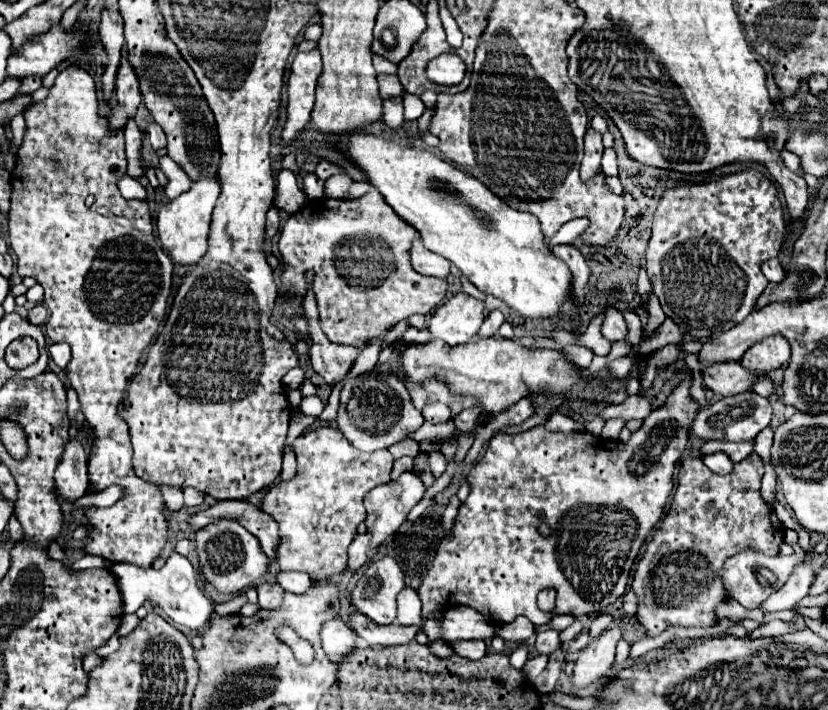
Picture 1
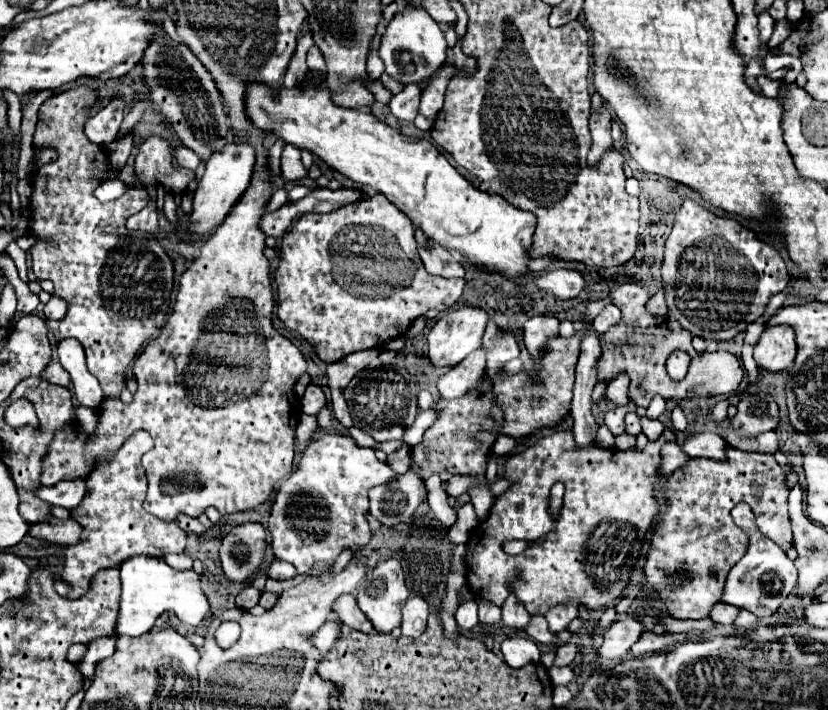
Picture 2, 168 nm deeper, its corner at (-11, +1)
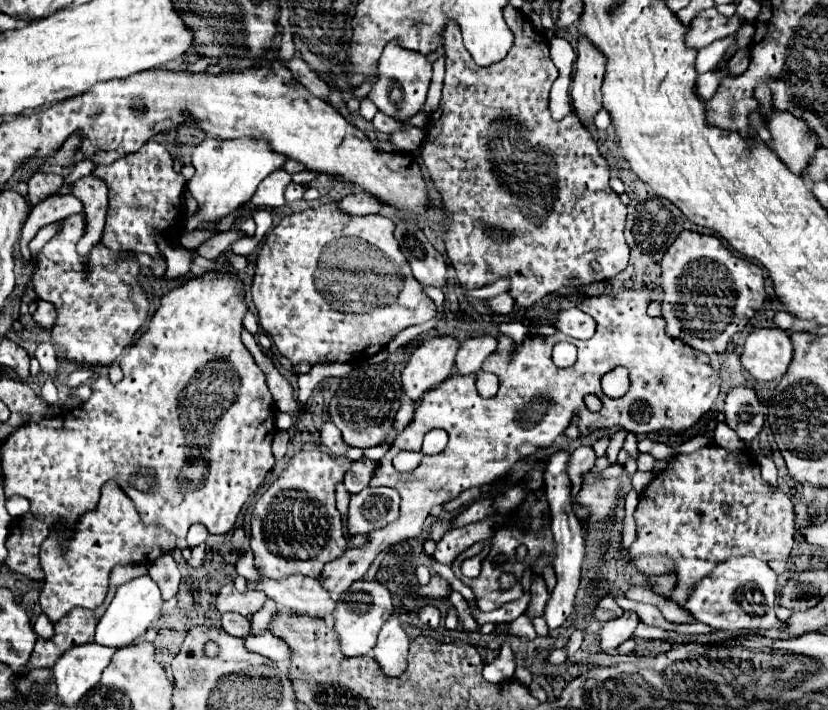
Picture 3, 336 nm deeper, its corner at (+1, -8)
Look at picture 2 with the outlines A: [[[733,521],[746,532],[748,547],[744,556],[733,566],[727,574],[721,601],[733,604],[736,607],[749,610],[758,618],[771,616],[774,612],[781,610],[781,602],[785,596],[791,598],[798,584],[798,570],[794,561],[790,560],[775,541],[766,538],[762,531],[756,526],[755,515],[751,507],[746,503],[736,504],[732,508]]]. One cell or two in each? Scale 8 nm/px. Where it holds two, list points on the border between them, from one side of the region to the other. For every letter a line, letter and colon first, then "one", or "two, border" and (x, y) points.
A: one

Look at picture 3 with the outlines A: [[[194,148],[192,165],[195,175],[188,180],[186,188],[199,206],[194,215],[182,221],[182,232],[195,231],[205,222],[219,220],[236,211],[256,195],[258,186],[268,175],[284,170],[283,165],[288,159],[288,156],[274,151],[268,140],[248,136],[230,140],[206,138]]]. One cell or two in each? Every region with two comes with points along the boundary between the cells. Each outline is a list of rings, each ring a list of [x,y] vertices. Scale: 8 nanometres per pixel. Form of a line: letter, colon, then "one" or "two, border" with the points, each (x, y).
A: one

